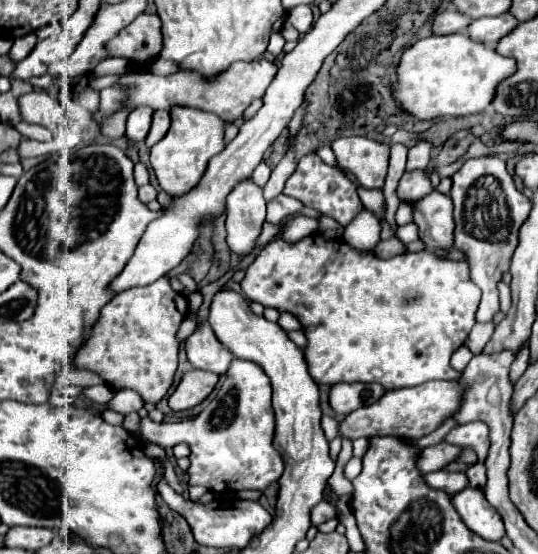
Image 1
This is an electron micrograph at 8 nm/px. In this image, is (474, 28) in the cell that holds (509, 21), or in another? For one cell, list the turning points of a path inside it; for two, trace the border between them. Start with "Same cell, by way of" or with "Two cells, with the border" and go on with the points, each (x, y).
Same cell, by way of (493, 25)

